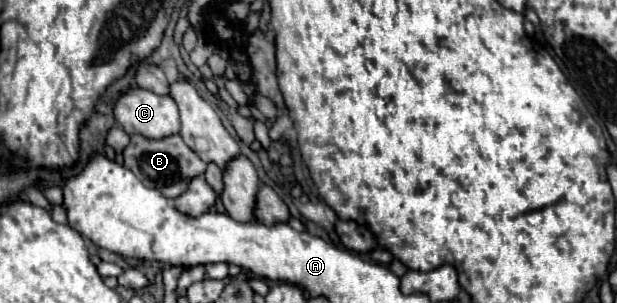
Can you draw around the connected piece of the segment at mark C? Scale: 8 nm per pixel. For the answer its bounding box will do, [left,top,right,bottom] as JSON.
[114,87,180,139]

